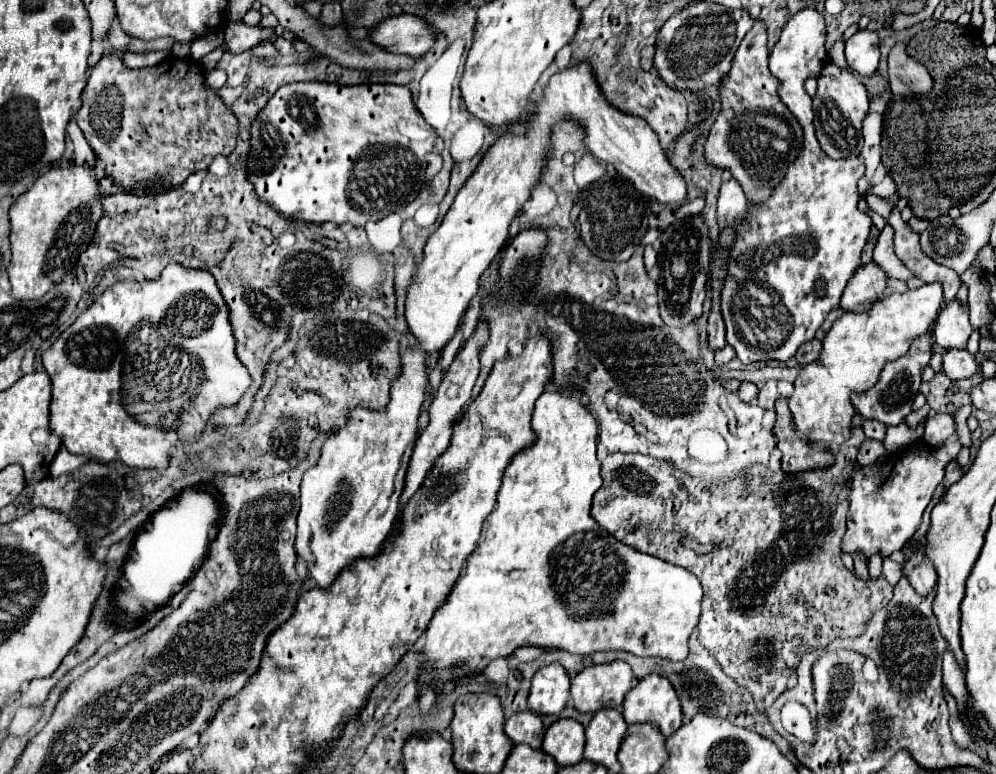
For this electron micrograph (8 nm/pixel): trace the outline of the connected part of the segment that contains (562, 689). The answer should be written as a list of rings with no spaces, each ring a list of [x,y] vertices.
[[[560,663],[546,665],[532,677],[528,707],[538,715],[558,715],[570,697],[570,679]]]

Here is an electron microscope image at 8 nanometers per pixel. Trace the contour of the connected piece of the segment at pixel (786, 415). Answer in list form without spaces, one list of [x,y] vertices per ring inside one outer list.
[[[780,397],[776,401],[776,423],[774,435],[778,441],[778,449],[782,451],[782,469],[784,471],[808,471],[816,467],[830,467],[834,463],[832,451],[826,449],[812,449],[804,439],[796,435],[794,421],[788,409],[788,399]]]

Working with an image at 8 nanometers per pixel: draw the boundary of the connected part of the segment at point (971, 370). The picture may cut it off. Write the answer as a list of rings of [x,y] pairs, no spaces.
[[[948,349],[942,355],[942,371],[948,379],[966,379],[976,373],[976,361],[974,355],[970,355],[966,349]]]

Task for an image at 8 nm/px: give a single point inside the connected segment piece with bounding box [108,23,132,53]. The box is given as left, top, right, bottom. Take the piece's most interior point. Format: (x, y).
(117, 37)

